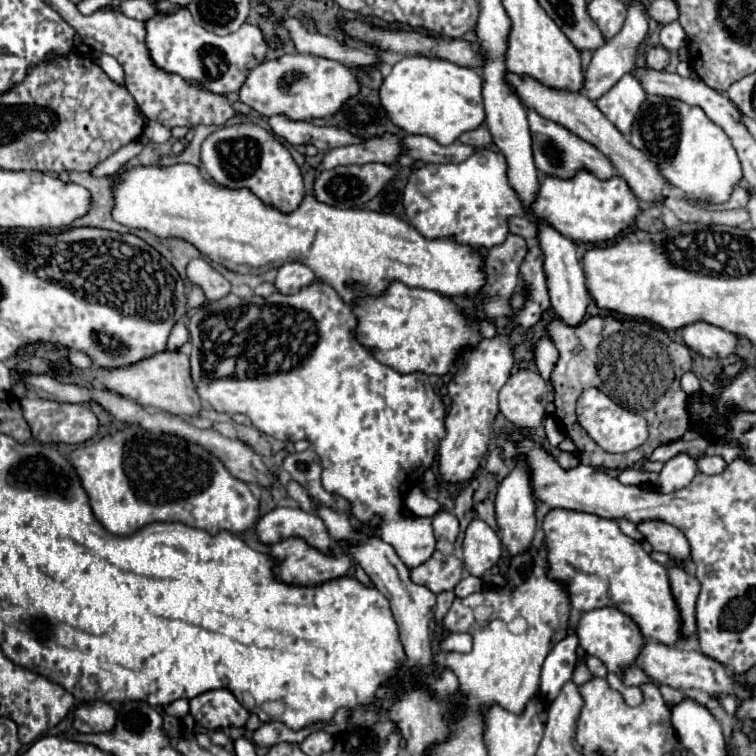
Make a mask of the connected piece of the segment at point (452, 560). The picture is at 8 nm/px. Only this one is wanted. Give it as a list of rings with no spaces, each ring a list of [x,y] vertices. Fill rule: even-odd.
[[[436,550],[428,562],[412,570],[412,580],[426,586],[434,594],[440,594],[454,590],[454,586],[462,580],[462,570],[462,560],[458,560],[456,556],[444,556]]]

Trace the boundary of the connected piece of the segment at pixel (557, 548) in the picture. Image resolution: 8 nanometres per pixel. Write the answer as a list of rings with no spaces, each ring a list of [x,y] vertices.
[[[554,508],[544,516],[542,530],[548,552],[548,578],[564,586],[572,608],[588,612],[614,606],[628,614],[646,638],[664,644],[678,642],[680,618],[666,568],[654,562],[638,540],[626,536],[616,520]]]

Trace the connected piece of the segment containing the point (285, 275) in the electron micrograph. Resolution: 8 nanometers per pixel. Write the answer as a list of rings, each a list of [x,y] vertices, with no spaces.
[[[290,262],[278,268],[278,276],[274,280],[274,286],[282,294],[294,294],[296,290],[308,286],[314,280],[314,272],[310,266],[302,262]]]

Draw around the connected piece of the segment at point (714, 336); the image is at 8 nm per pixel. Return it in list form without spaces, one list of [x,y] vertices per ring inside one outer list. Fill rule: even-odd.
[[[694,322],[680,328],[680,334],[690,350],[706,358],[726,358],[734,352],[738,338],[708,322]]]

